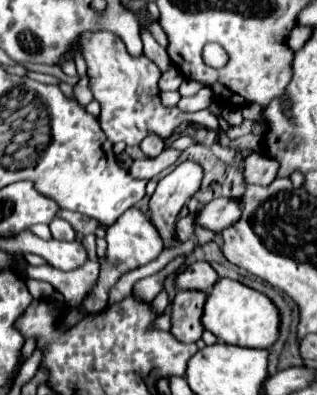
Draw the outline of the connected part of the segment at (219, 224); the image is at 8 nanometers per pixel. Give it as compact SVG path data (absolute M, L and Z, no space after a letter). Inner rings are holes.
M214 198L210 204L198 210L194 224L202 228L210 228L212 232L222 232L230 224L234 224L242 214L242 206L238 200Z

